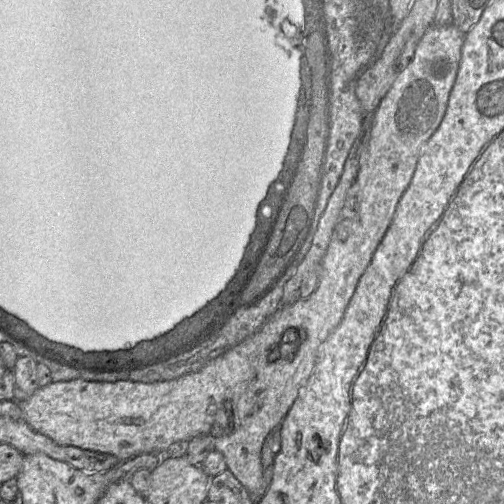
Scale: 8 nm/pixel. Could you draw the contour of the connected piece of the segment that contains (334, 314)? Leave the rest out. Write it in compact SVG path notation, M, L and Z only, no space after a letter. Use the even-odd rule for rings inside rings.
M455 24L432 25L421 38L410 63L398 75L375 110L368 146L361 156L356 180L348 192L322 259L317 288L311 295L293 304L281 306L252 336L213 359L199 371L174 380L142 383L130 380L95 382L75 379L52 382L40 387L30 398L20 402L28 425L59 445L107 453L120 461L126 461L140 454L162 453L172 445L186 443L197 436L208 436L212 430L219 430L227 422L223 406L230 401L235 406L235 427L230 433L214 439L214 450L224 456L227 470L231 471L251 496L261 498L266 492L261 463L263 443L272 430L282 423L312 372L322 344L340 324L356 286L371 262L393 219L397 205L412 180L426 143L438 129L445 115L449 95L460 66L465 34ZM287 327L297 329L298 343L292 344L293 349L289 349L289 355L279 357L276 355L276 348Z

